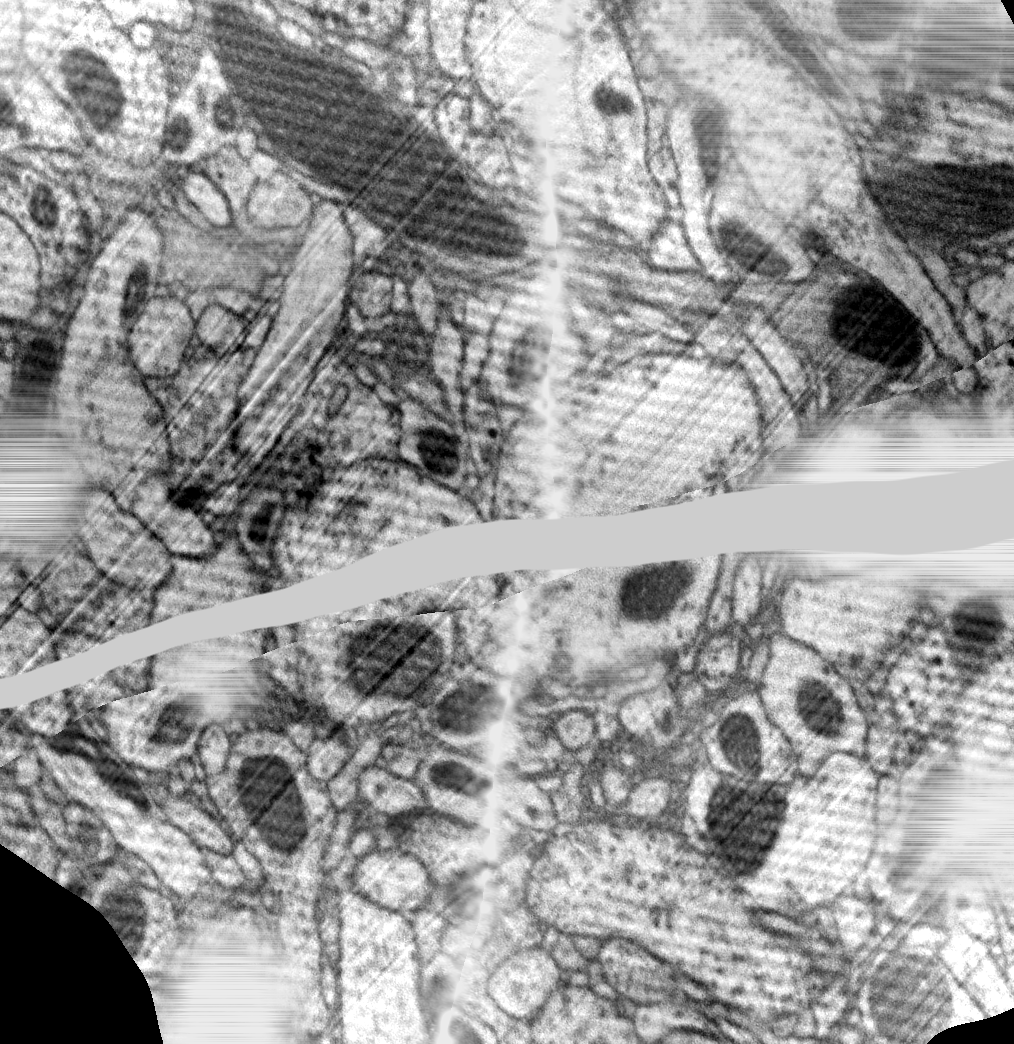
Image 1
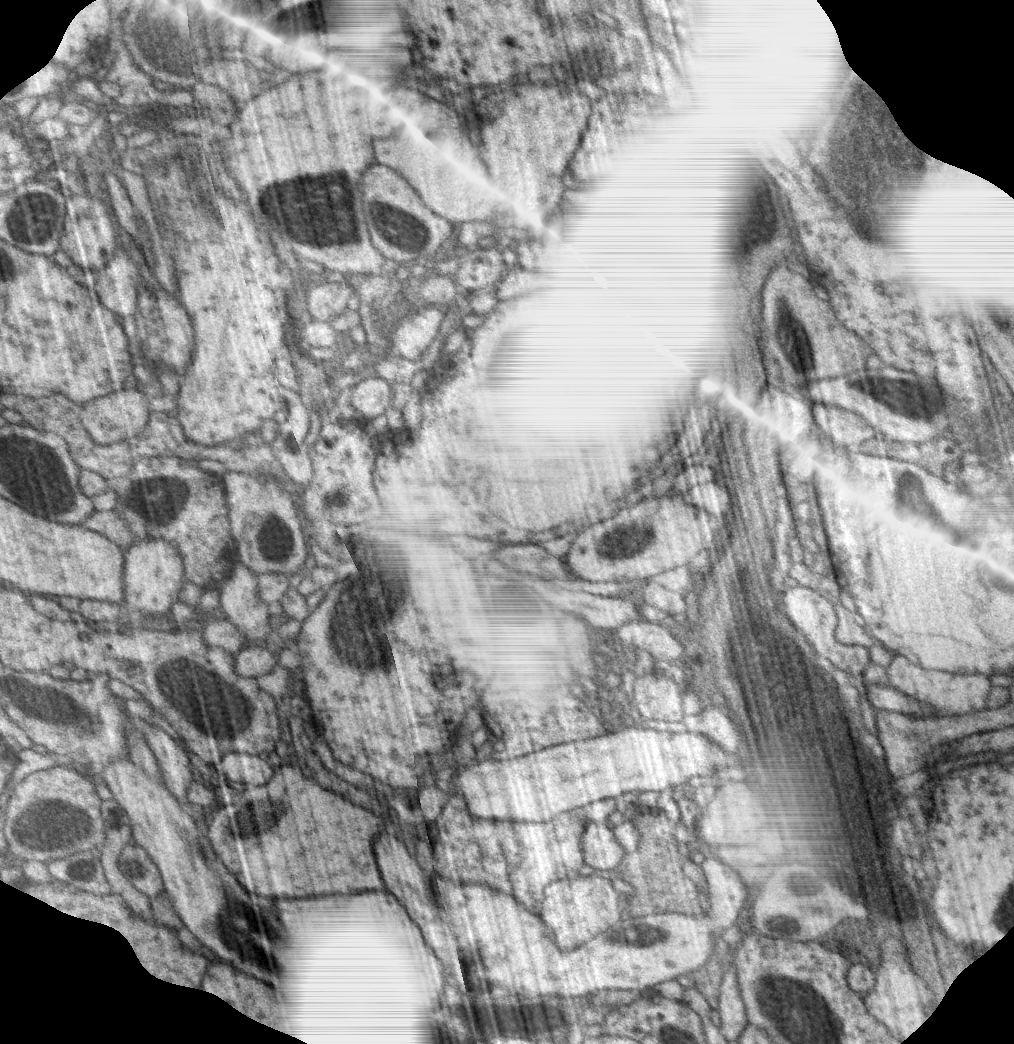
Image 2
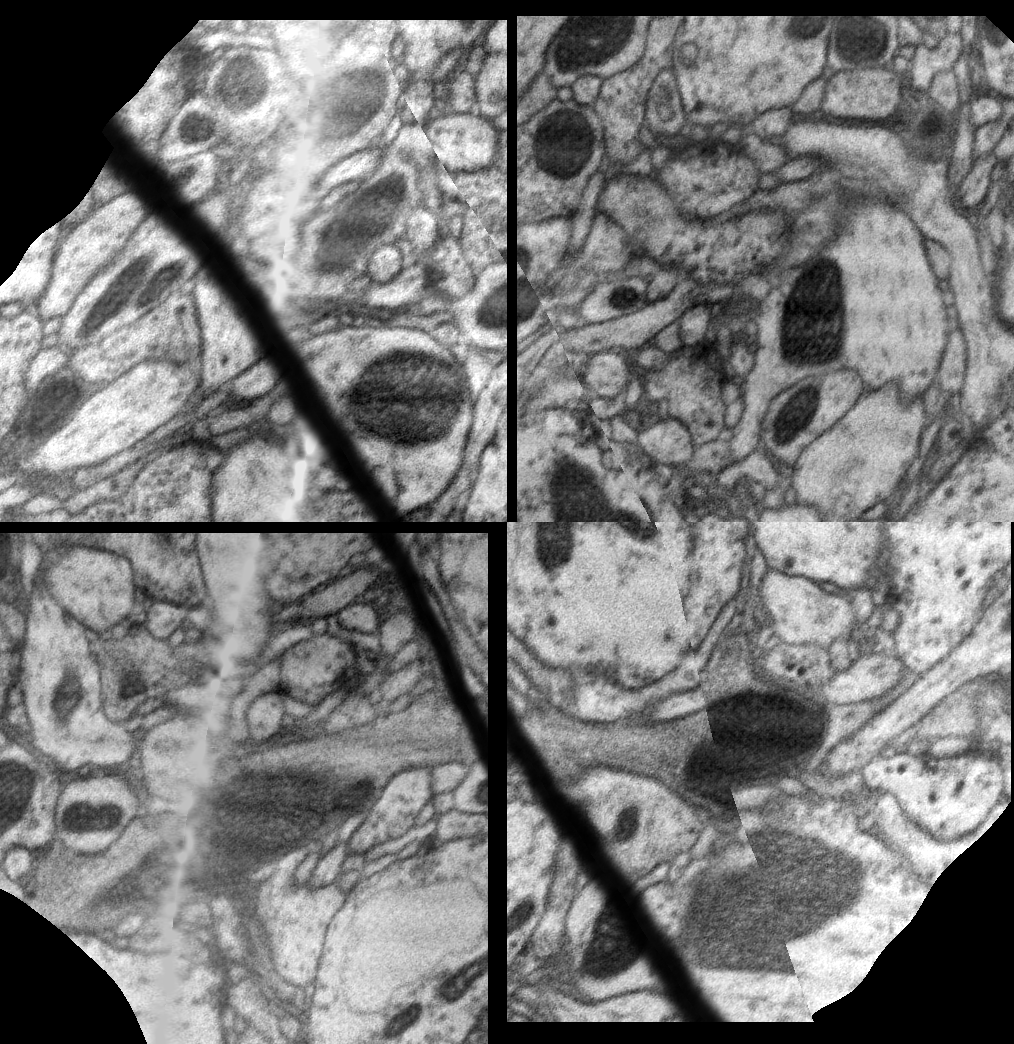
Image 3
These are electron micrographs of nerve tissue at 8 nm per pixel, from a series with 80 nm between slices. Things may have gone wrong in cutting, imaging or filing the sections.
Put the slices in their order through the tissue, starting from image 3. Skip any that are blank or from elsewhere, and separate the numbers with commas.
3, 2, 1

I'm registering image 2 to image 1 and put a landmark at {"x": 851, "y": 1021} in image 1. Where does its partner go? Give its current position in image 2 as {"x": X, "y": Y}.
{"x": 151, "y": 92}

